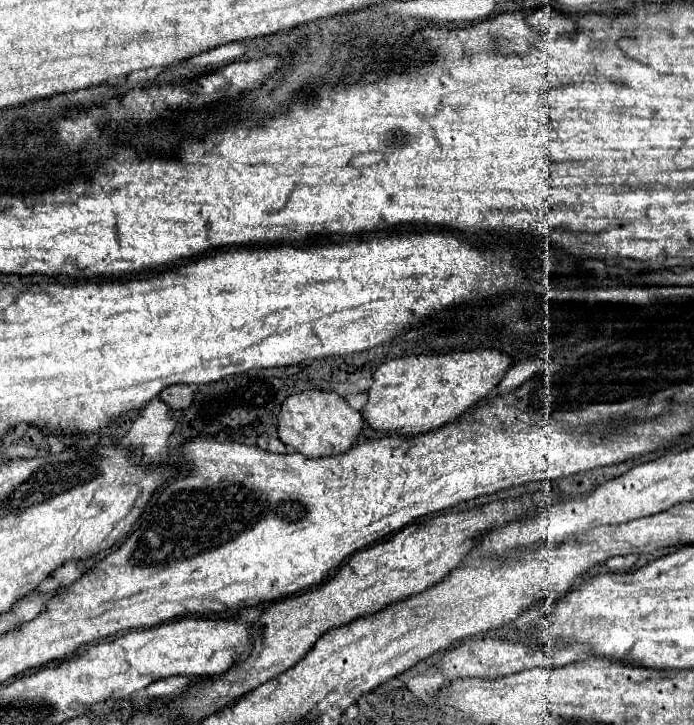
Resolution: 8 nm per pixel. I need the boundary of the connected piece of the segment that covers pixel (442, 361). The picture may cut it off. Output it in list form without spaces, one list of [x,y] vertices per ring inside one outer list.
[[[499,349],[449,351],[443,355],[409,355],[383,363],[369,389],[369,401],[363,407],[365,421],[375,431],[401,431],[401,435],[419,435],[455,421],[475,401],[491,393],[511,369],[513,357]]]

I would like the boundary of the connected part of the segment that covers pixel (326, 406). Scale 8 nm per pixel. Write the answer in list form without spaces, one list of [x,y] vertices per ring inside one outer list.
[[[303,391],[291,395],[281,405],[279,439],[305,457],[331,457],[349,451],[363,429],[363,417],[343,397],[327,391]]]

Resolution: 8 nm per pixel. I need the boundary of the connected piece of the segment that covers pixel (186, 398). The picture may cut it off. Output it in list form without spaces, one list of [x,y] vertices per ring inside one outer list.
[[[171,385],[171,387],[163,389],[161,397],[175,411],[187,409],[191,405],[191,401],[193,401],[193,387],[191,385]]]

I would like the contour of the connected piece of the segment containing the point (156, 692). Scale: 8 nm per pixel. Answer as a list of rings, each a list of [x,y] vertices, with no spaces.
[[[165,677],[165,679],[151,683],[147,687],[147,693],[149,697],[157,697],[157,699],[173,697],[173,695],[179,695],[189,685],[189,681],[191,681],[189,677]]]

